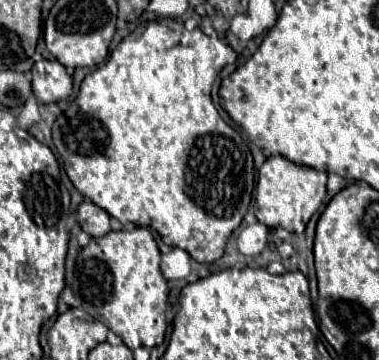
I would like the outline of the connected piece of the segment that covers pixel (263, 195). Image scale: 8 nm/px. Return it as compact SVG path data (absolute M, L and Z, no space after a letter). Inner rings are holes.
M281 155L269 157L259 169L255 215L267 227L273 227L273 229L281 227L291 233L303 233L311 215L321 207L325 199L325 183L327 183L325 171L317 171L313 167L291 163L289 159Z

